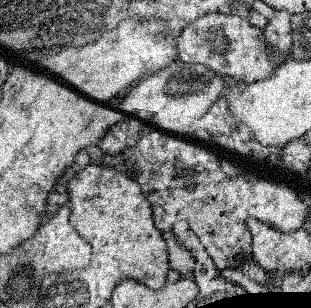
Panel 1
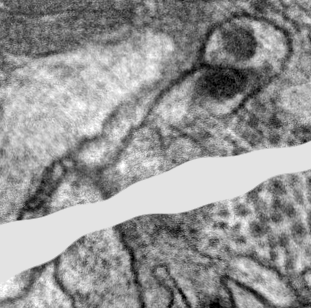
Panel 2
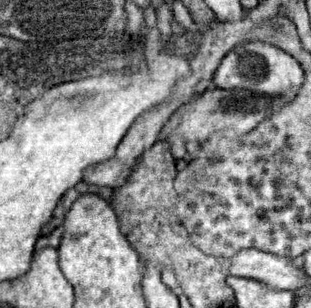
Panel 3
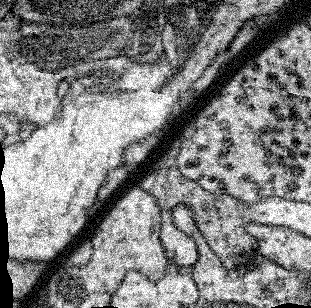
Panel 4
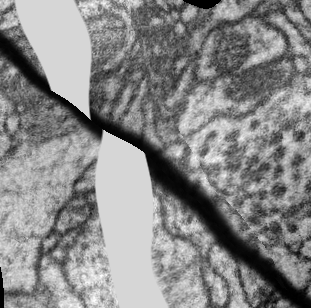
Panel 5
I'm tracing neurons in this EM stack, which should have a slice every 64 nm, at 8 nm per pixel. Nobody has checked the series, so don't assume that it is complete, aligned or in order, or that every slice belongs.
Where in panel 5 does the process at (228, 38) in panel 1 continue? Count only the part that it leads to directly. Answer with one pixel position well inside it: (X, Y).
(237, 49)

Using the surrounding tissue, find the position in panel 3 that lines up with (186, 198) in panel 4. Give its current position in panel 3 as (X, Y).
(175, 254)

